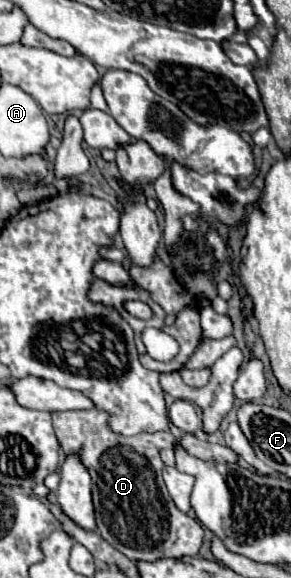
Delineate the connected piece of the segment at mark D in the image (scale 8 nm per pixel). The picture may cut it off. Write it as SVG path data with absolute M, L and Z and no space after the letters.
M96 409L92 411L54 411L52 421L54 421L56 437L64 453L78 455L92 477L92 501L96 509L96 527L98 527L98 533L114 549L118 549L132 561L138 561L138 559L156 561L162 557L180 559L184 555L198 555L198 549L204 537L204 529L194 517L182 513L174 505L164 485L164 479L162 479L164 463L160 459L160 449L172 445L174 441L172 433L140 433L134 437L122 437L106 429L106 413L96 411Z

